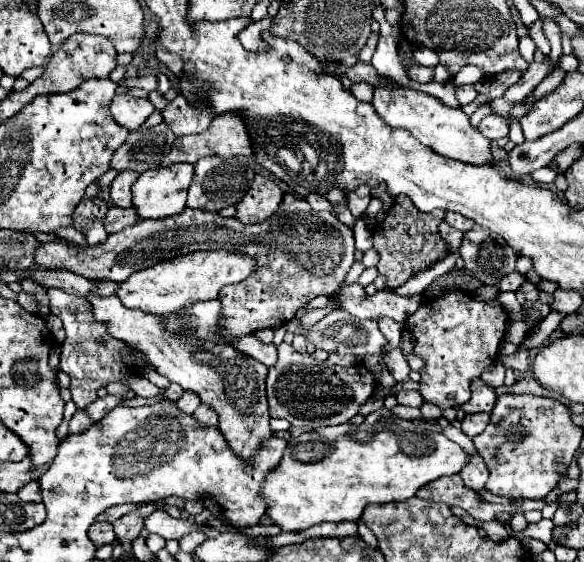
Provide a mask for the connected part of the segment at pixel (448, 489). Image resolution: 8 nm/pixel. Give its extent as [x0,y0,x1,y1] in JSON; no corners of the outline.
[417,475,522,521]

